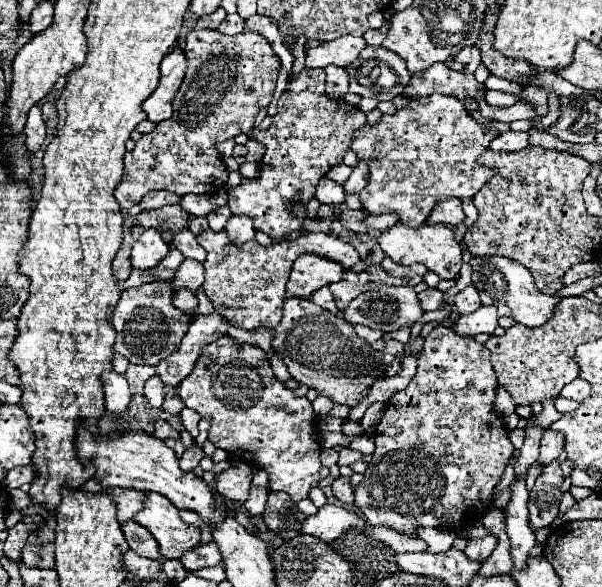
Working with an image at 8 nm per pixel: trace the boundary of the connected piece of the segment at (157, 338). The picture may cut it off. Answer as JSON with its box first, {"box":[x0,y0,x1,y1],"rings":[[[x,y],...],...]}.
{"box":[112,281,190,365],"rings":[[[162,281],[122,291],[112,317],[116,329],[114,351],[134,365],[158,365],[172,351],[176,351],[182,337],[188,331],[190,317],[174,307],[172,295],[174,295],[172,283]]]}

